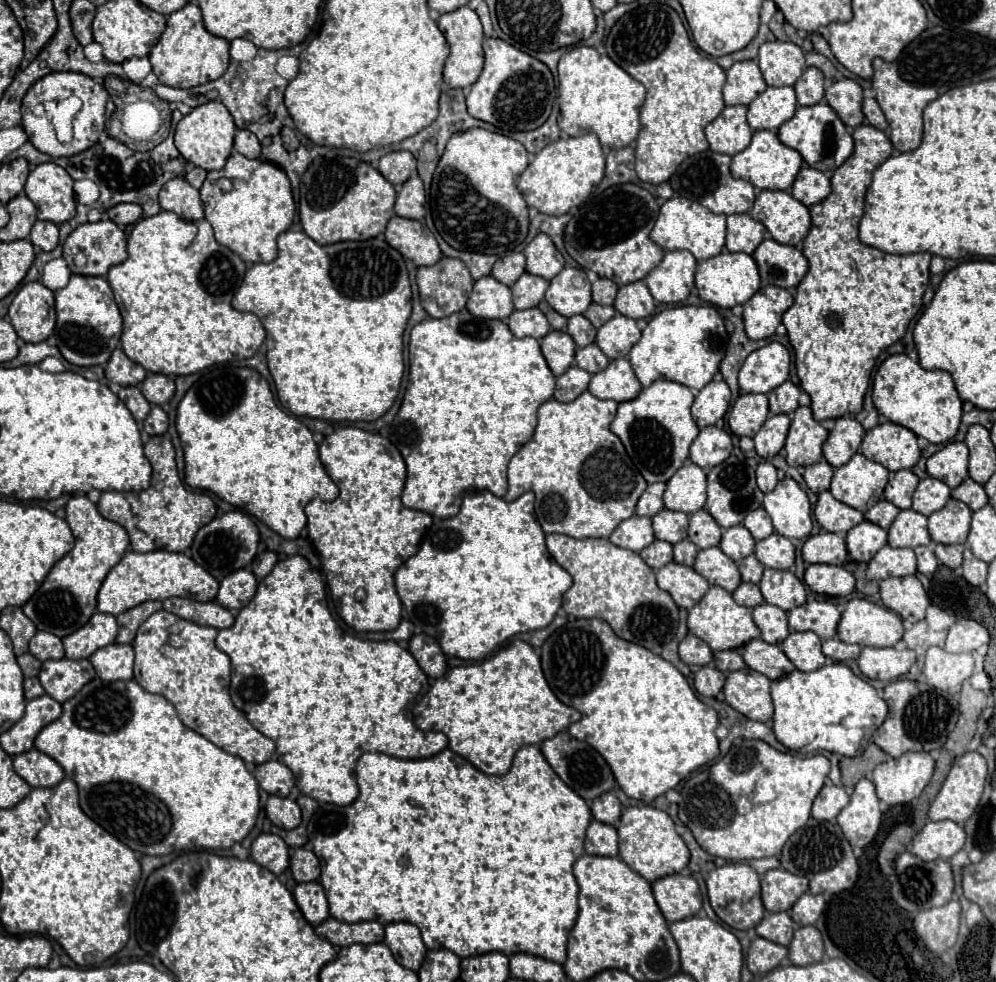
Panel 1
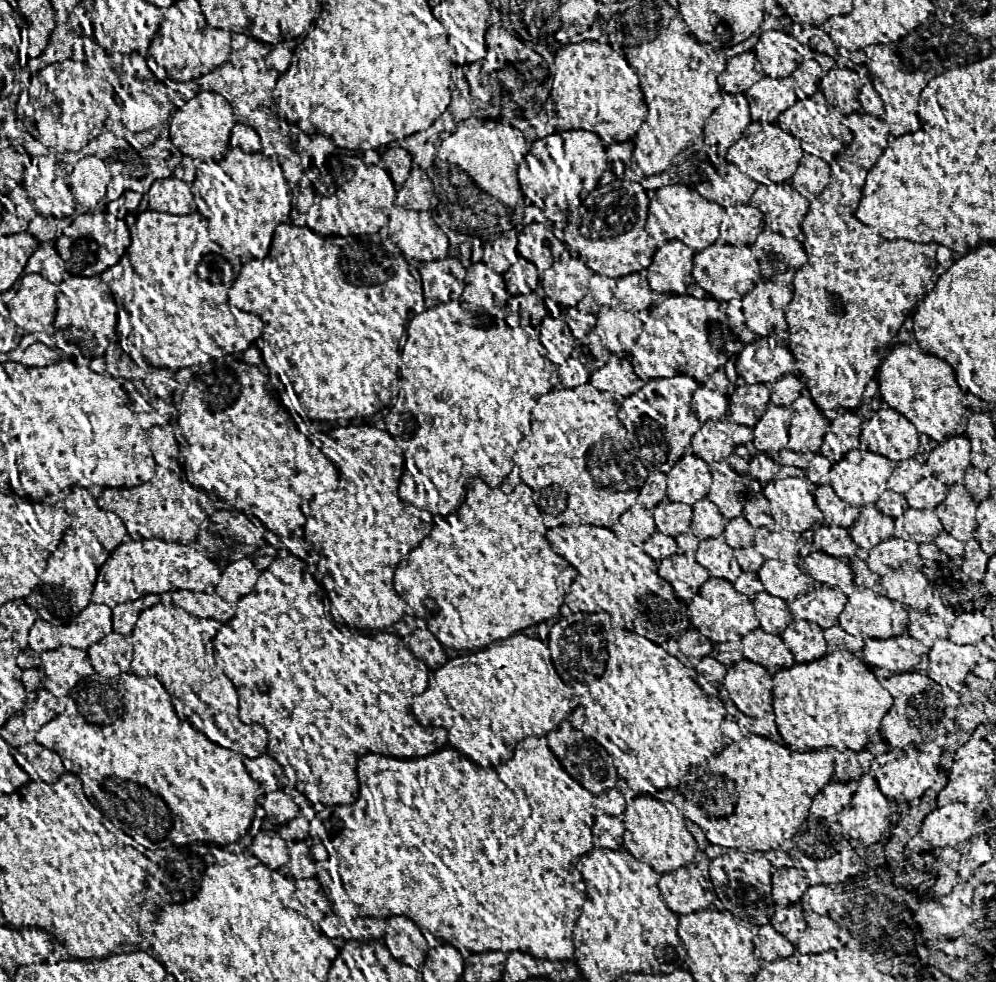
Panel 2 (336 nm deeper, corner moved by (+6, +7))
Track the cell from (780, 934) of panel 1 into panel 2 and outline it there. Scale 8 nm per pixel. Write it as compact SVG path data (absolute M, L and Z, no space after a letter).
M795 903L791 907L779 907L773 917L773 927L781 931L793 945L797 945L797 941L803 937L803 931L807 927L801 905Z

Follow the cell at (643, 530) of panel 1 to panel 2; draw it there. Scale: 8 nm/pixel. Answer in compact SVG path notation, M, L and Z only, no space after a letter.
M633 505L621 513L617 523L611 527L619 537L627 537L633 543L643 543L655 533L655 521L649 509Z

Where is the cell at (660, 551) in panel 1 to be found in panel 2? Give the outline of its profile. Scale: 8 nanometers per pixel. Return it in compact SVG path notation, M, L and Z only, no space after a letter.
M655 531L645 543L643 543L643 551L647 555L651 555L655 561L661 561L665 557L671 557L677 551L677 543L671 535L663 535L659 531Z

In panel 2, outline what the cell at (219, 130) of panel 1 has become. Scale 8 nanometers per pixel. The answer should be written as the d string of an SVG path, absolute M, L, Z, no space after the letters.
M205 91L195 95L183 107L175 110L170 119L169 134L171 141L183 155L195 161L211 161L211 159L219 161L229 151L229 137L233 125L235 119L233 119L231 105L219 93Z

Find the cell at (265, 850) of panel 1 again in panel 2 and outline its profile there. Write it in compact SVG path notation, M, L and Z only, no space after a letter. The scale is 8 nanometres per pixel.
M263 829L255 835L251 853L271 869L279 869L289 863L289 849L285 841L275 831L269 831L269 829Z

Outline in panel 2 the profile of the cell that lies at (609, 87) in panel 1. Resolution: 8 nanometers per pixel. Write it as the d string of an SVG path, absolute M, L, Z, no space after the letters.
M599 41L563 43L555 51L553 73L553 119L557 129L589 129L601 137L605 146L625 142L637 133L647 107L637 71L627 63L621 51Z

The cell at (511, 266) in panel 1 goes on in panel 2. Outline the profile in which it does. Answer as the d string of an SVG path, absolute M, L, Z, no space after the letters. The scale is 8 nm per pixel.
M513 228L511 231L507 231L503 237L487 243L483 247L483 263L497 273L505 273L519 258L517 235L517 231Z

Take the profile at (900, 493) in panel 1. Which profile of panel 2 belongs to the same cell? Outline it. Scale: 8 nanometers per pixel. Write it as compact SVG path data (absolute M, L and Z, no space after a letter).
M917 459L899 461L889 477L889 489L895 493L907 493L923 477L923 473L923 463L919 463Z

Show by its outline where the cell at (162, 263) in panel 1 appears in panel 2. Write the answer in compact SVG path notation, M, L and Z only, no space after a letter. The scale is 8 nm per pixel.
M147 209L129 227L129 241L129 251L101 273L101 281L117 303L119 345L139 367L179 371L235 351L245 351L261 337L265 323L257 315L237 311L227 303L227 291L241 269L239 257L209 239L207 221L199 213L171 215Z

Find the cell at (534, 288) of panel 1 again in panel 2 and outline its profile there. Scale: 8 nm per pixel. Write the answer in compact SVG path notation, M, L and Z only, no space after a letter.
M519 257L519 261L503 273L503 279L509 295L529 295L539 285L539 271L531 261Z

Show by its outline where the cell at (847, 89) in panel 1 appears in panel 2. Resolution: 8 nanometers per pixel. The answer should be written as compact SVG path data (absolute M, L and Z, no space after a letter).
M831 69L821 81L821 91L827 103L845 115L859 109L859 89L861 79L851 69Z

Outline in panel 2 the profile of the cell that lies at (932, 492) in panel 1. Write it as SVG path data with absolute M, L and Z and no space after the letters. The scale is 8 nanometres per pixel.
M927 475L919 479L907 493L905 499L909 507L915 509L935 509L949 493L949 485L941 481L937 475Z

